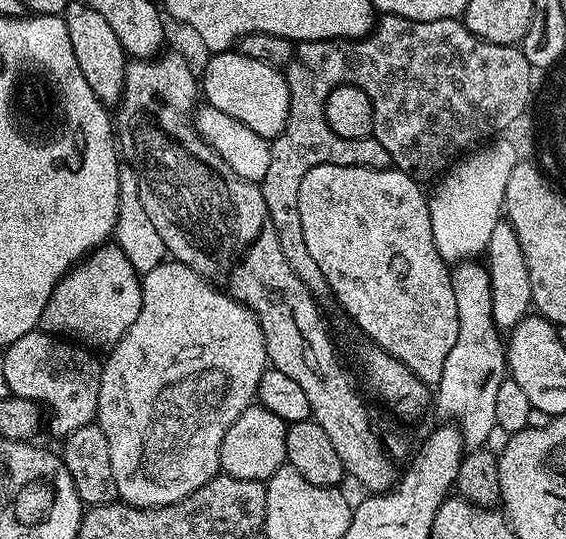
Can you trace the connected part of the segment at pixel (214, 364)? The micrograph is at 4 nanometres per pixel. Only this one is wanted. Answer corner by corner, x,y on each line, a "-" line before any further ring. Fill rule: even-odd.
166,260
142,275
141,312
108,354
103,362
97,425
109,444
116,495
142,510
185,500
220,473
221,440
229,424
256,401
259,381
269,368
261,324
250,306
233,300
193,268

